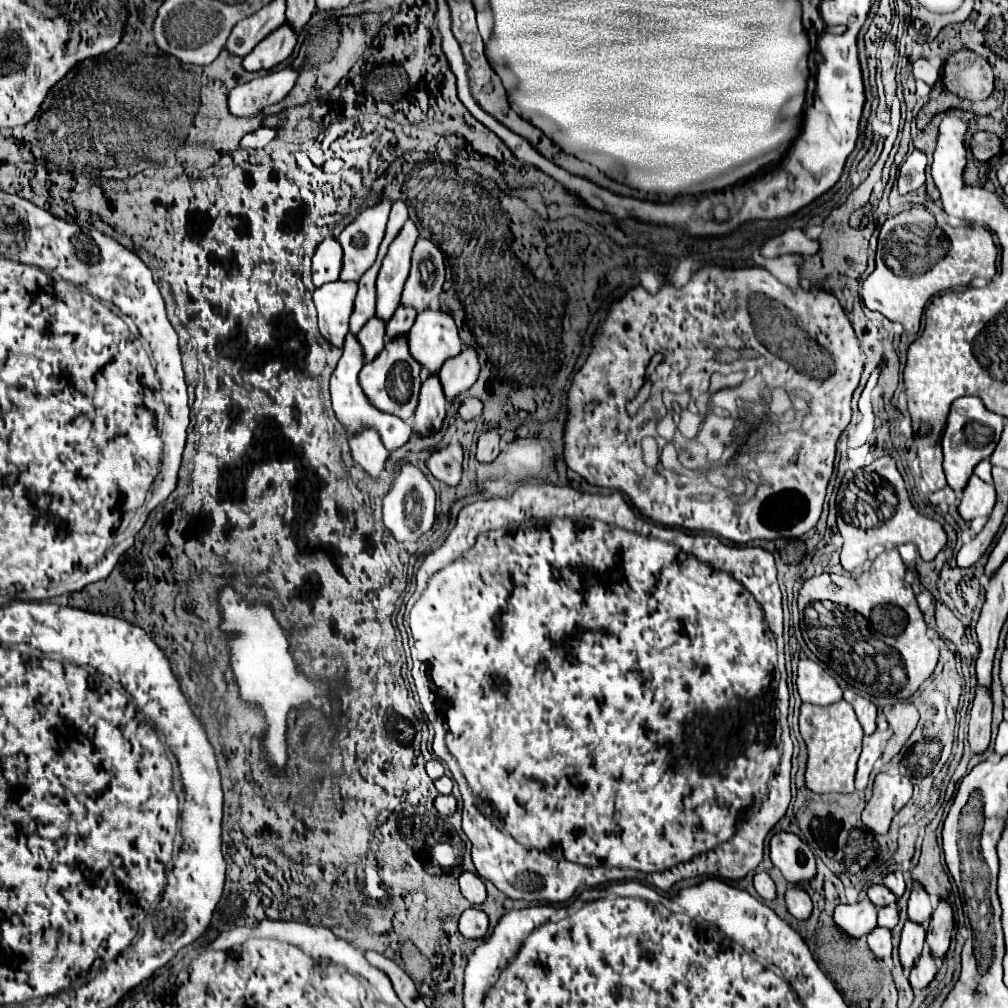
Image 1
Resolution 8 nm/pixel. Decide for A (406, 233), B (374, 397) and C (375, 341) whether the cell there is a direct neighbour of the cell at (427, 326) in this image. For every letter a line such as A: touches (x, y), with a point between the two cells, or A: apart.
A: apart
B: touches (412, 357)
C: apart

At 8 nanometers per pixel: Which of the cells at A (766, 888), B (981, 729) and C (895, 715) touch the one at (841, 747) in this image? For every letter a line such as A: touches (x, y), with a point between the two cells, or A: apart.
A: apart
B: apart
C: apart

